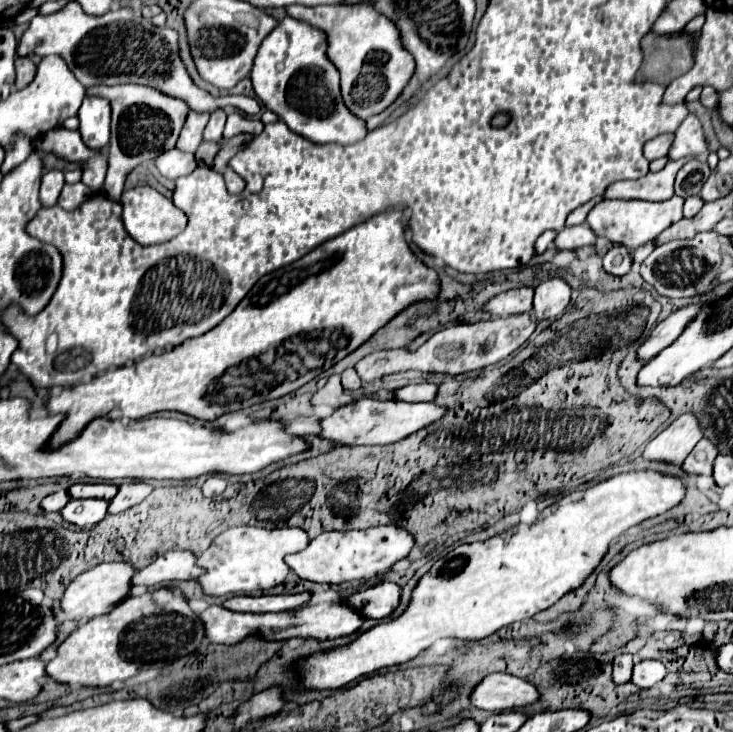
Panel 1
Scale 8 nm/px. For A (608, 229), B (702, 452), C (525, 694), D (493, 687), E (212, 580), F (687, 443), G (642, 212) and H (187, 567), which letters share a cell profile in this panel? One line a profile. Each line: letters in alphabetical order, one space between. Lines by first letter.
A G
B
C D
E
F
H

